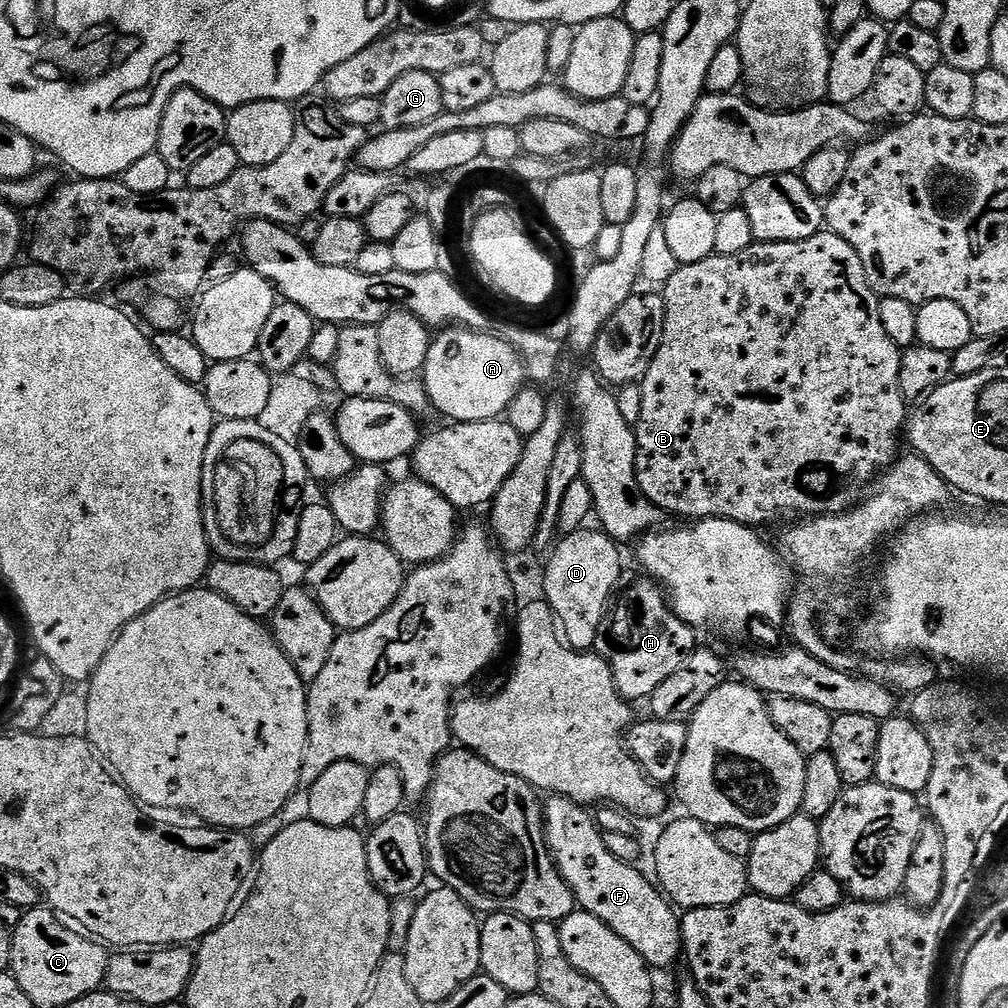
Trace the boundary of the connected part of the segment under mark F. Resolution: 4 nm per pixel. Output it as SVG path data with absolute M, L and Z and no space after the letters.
M552 796L551 799L543 805L544 810L544 839L548 842L548 850L552 854L552 859L556 861L556 869L562 874L562 878L567 884L572 887L572 893L576 896L577 905L583 911L594 914L594 918L598 918L602 922L606 922L606 926L610 926L610 930L614 930L614 934L618 934L618 938L622 938L622 942L630 942L630 946L634 946L634 950L638 950L638 954L648 963L649 968L659 970L659 968L668 968L677 959L682 956L682 941L680 938L680 920L675 907L666 899L663 891L651 879L647 880L642 873L639 872L639 867L622 862L618 858L614 858L614 854L610 854L610 850L606 850L606 842L604 841L604 833L600 831L593 813L589 811L585 805L575 804L570 798L565 796Z

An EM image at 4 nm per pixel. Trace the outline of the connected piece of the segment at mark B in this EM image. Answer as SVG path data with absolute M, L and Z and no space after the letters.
M830 230L794 242L753 242L742 254L713 254L702 262L679 265L663 285L662 295L664 333L644 379L639 381L642 418L634 426L636 477L642 494L665 514L689 516L687 519L692 522L737 520L749 526L772 524L775 520L792 522L809 516L834 516L855 508L873 481L897 459L910 408L900 389L901 349L890 342L882 327L878 315L880 297L866 282L866 270L862 270L862 258L858 258L854 246Z

